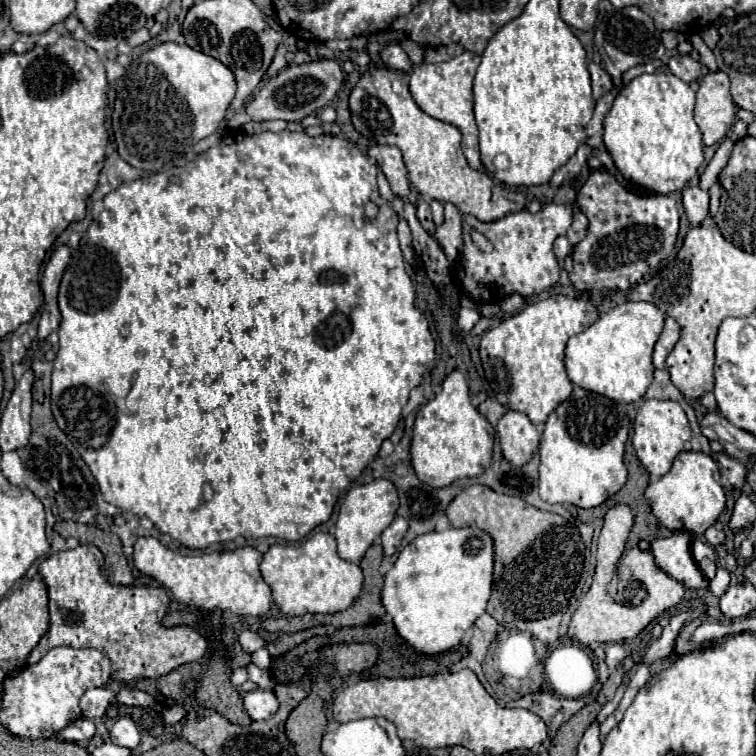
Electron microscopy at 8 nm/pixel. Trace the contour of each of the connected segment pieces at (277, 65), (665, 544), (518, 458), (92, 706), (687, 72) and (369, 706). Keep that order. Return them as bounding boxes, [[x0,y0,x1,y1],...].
[[265,45,287,78],[652,531,708,589],[496,411,540,467],[80,687,116,719],[668,55,702,83],[332,669,546,755]]

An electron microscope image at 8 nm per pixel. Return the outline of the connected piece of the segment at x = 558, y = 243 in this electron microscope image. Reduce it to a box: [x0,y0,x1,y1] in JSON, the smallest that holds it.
[554,235,572,259]

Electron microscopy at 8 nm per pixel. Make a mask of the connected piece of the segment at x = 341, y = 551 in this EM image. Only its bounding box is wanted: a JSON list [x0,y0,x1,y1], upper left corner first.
[334,479,398,563]

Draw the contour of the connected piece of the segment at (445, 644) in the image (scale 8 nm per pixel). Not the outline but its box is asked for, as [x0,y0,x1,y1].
[382,527,494,655]

